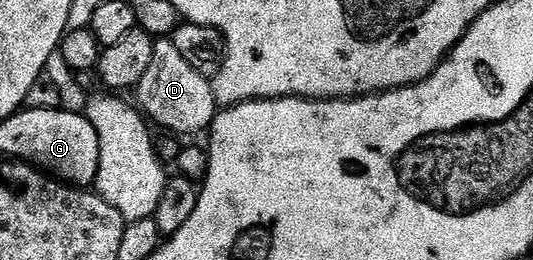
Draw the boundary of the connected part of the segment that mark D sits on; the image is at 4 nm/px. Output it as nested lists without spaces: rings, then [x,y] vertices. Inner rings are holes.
[[[155,40],[152,61],[144,71],[136,90],[136,105],[155,126],[167,129],[170,133],[202,133],[209,130],[220,106],[214,98],[211,78],[200,75],[176,51],[173,40]]]

